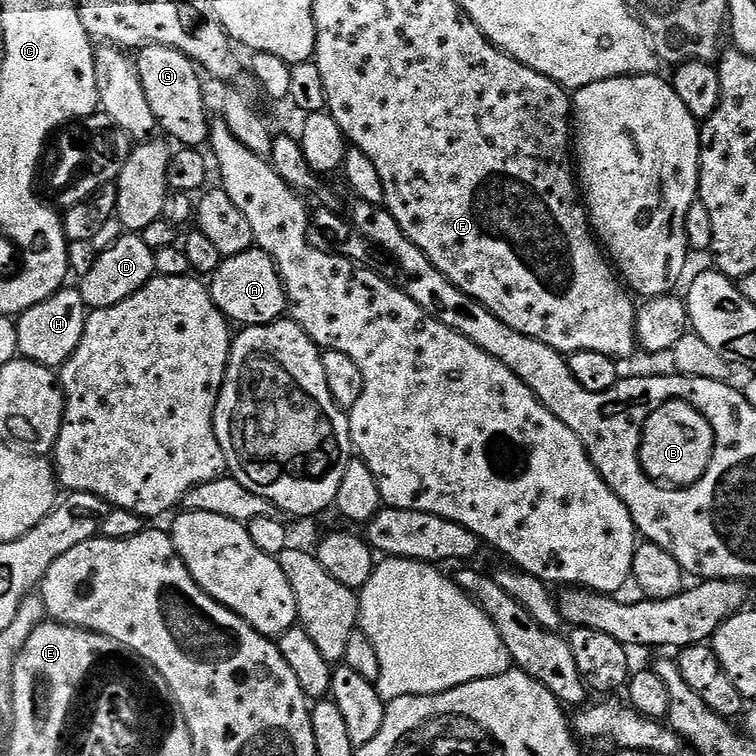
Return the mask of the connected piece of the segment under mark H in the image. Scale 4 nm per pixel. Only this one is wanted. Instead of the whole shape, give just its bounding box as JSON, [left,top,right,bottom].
[16,286,89,369]

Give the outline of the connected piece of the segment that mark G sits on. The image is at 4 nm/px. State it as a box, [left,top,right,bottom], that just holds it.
[134,44,210,149]

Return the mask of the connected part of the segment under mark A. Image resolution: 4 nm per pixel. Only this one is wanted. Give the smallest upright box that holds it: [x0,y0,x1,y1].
[210,246,288,326]

